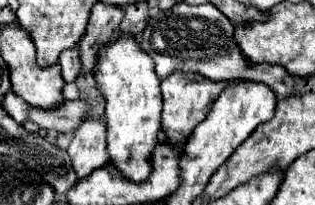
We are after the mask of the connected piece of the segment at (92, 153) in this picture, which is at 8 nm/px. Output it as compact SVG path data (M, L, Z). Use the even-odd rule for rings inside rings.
M86 118L74 132L68 154L78 178L84 178L96 168L108 164L110 154L106 150L106 124L96 118Z

